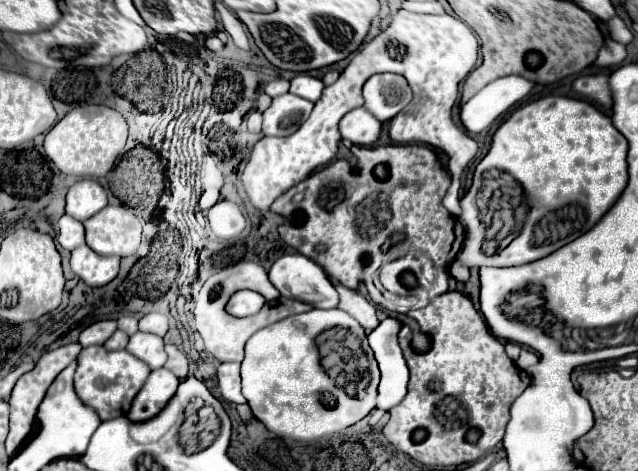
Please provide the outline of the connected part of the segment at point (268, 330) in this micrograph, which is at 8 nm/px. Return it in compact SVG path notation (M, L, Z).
M338 308L288 316L258 330L246 342L246 358L242 360L242 394L248 400L252 414L276 436L298 442L320 440L356 424L376 406L378 380L370 382L364 398L350 398L322 370L314 338L322 330L334 326L348 326L362 340L364 348L368 348L362 326Z

